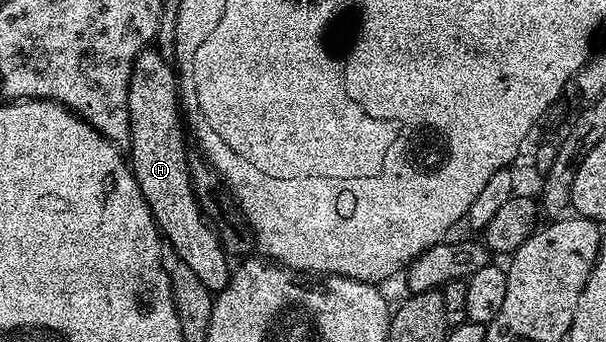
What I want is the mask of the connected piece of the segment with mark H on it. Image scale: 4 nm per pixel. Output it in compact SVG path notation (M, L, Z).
M145 48L132 65L132 75L128 85L128 111L130 112L130 165L132 175L138 180L138 188L142 188L142 196L150 208L160 230L163 241L191 268L198 280L206 284L206 288L219 292L226 288L230 277L229 255L225 254L212 225L200 213L200 205L194 196L194 188L190 180L188 167L189 143L184 143L186 126L182 121L182 103L178 89L178 74L173 63L168 62L153 48Z

